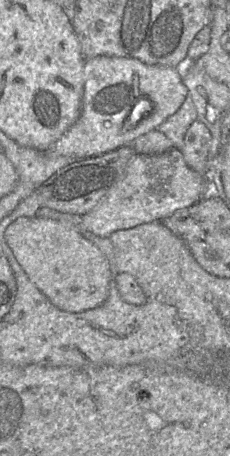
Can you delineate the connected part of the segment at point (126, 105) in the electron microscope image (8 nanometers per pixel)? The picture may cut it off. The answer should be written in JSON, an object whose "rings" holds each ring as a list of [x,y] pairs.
{"rings":[[[130,57],[87,59],[80,116],[46,153],[82,159],[129,146],[139,136],[156,130],[180,108],[187,95],[181,69],[147,65]]]}

